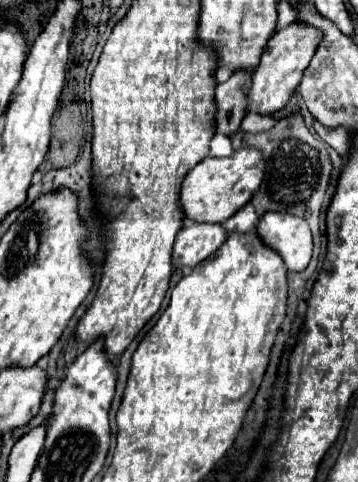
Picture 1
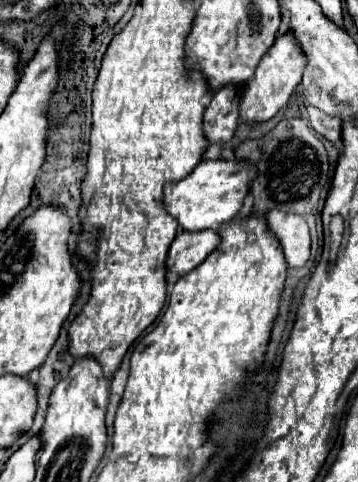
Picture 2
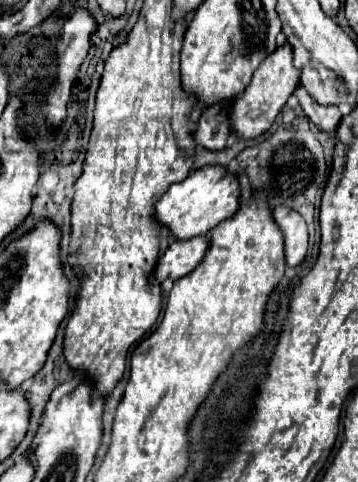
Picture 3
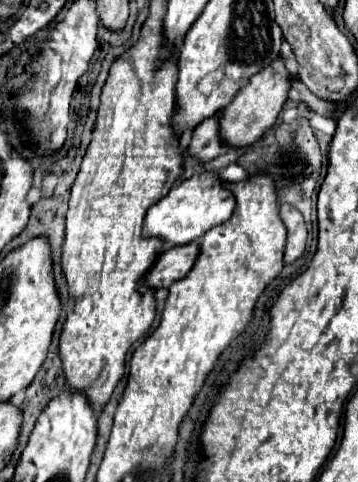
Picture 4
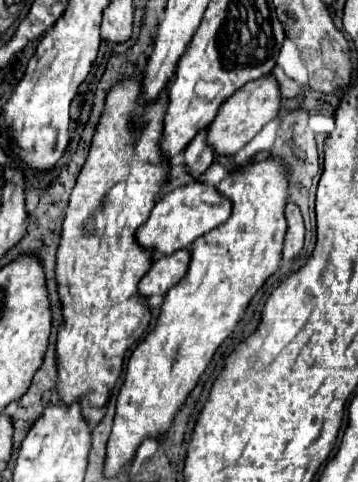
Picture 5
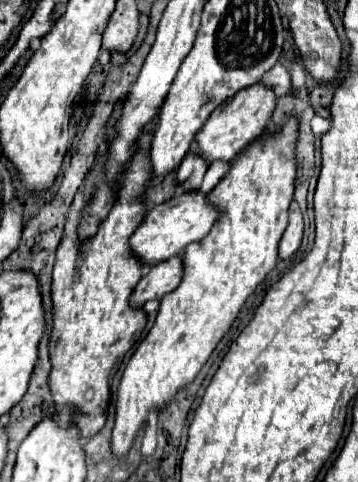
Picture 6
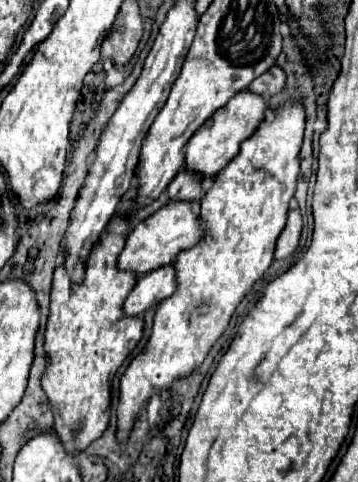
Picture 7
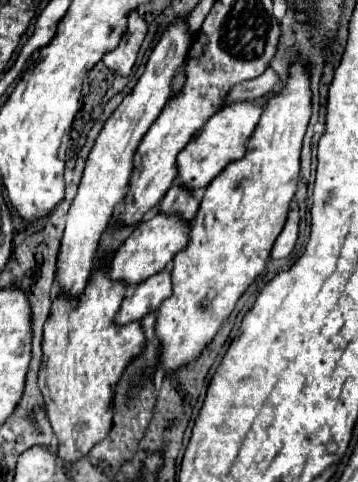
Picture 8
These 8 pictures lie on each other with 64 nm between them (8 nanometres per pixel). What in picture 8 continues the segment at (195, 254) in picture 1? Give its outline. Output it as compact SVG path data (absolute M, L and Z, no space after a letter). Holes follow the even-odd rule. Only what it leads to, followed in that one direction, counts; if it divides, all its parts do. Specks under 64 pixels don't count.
M164 270L144 280L144 284L136 284L136 288L130 288L126 292L116 322L128 324L134 320L142 320L148 312L158 310L158 306L168 296L172 296L172 276L168 270Z

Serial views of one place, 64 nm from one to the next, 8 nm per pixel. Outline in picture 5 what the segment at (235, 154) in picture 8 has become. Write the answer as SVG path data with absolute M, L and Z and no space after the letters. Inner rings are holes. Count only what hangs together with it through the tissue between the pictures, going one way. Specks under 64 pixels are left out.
M266 74L256 78L254 82L248 82L244 88L234 92L218 110L214 122L210 124L208 132L208 144L216 150L216 154L236 154L240 148L244 148L268 122L272 122L278 116L280 110L280 84L276 84L276 76Z

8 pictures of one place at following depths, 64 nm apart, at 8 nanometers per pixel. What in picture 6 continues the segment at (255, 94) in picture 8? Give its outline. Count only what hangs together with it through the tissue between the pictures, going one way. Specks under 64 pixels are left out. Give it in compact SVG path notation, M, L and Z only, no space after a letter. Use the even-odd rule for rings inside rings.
M276 64L272 70L266 72L266 76L262 76L264 84L272 86L276 96L282 96L282 94L290 94L292 92L292 82L290 82L290 76L286 72L286 68L282 64Z

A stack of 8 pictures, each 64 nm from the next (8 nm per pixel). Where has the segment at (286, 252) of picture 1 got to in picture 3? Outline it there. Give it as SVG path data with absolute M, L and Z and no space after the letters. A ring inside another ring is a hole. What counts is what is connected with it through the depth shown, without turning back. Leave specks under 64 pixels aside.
M284 206L274 208L272 216L284 236L288 266L302 264L306 258L306 252L308 252L308 228L306 228L304 218L298 212L284 208Z

